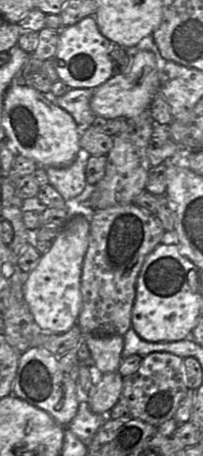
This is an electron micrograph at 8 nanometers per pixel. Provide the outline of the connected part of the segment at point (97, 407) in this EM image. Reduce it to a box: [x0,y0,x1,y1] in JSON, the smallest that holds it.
[88,372,123,415]

